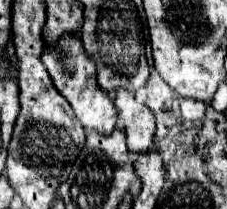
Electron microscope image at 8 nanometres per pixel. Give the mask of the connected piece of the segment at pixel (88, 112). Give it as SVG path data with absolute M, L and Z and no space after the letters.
M67 35L59 41L57 47L53 49L45 49L43 53L43 63L57 87L57 91L69 101L69 105L75 111L75 117L81 121L83 129L93 129L101 135L109 135L113 133L115 125L117 125L117 111L113 105L113 97L109 97L103 89L99 89L97 85L97 71L93 61L89 59L89 55L85 53L81 41L73 35Z

